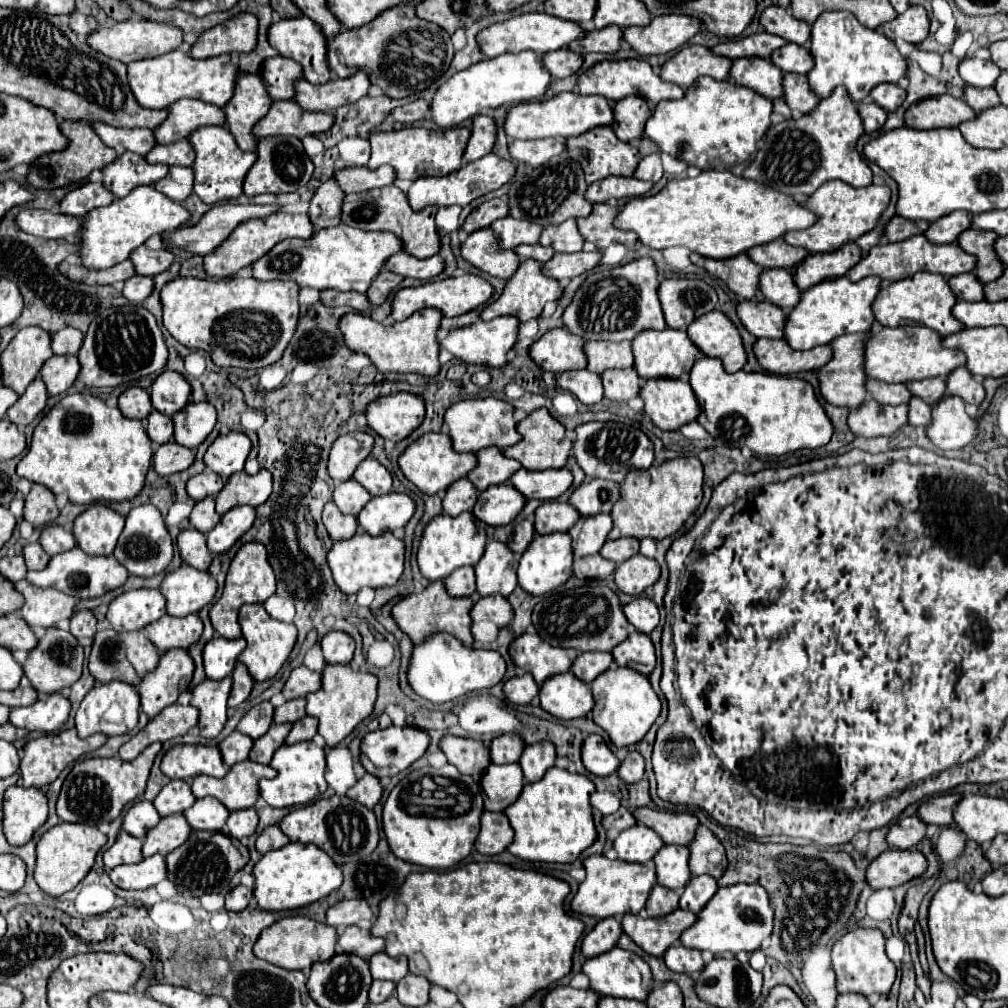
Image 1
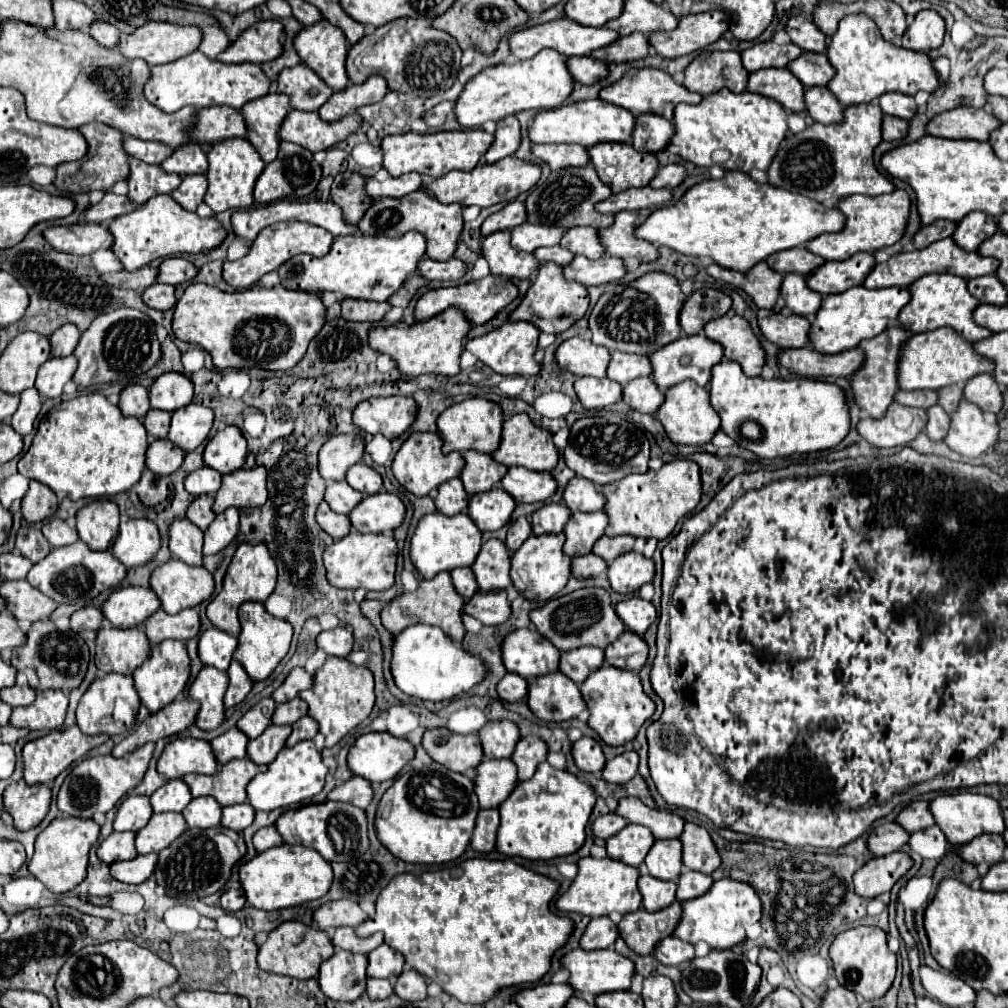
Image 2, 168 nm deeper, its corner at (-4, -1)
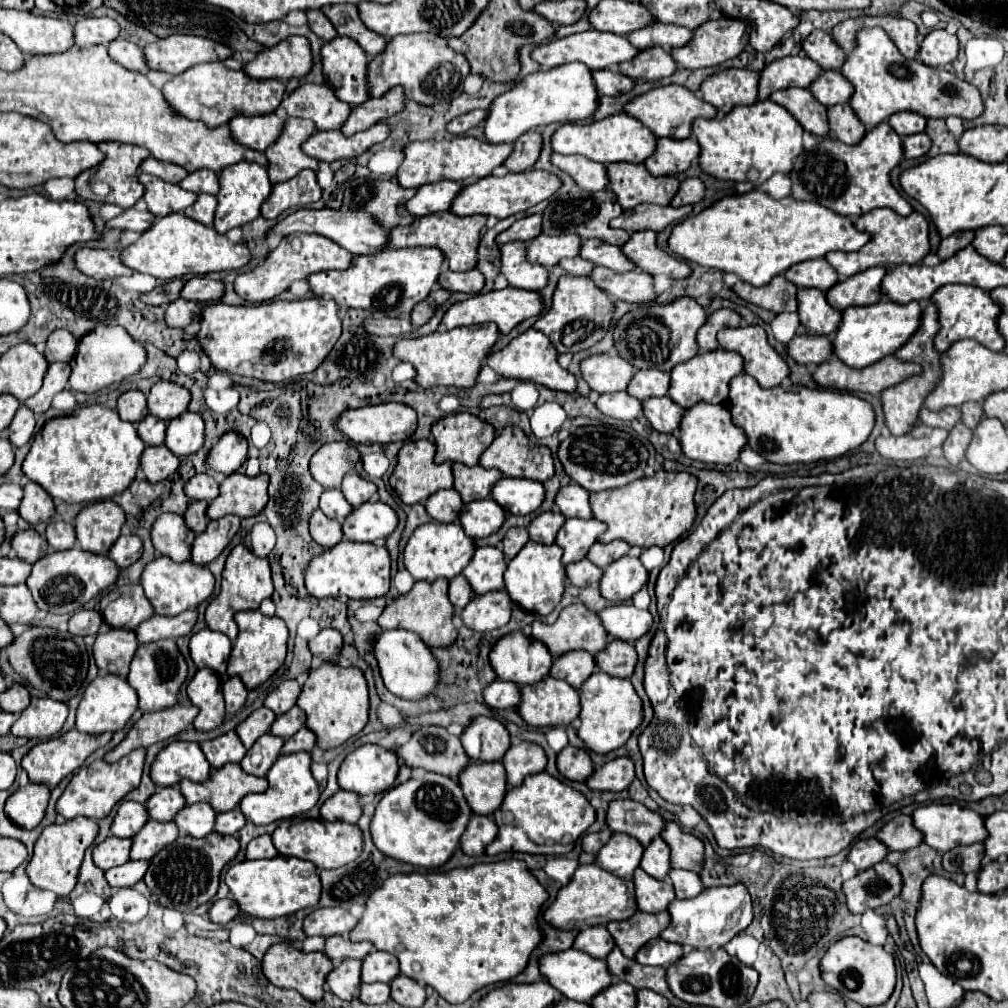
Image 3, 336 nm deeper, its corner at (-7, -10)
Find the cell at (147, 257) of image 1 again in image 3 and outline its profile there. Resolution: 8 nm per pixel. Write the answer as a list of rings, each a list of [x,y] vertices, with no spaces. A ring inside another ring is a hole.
[[[207,276],[191,278],[185,284],[185,288],[181,290],[181,298],[191,300],[191,302],[199,302],[199,304],[217,302],[223,294],[225,294],[225,284],[217,282],[217,280],[211,280]]]

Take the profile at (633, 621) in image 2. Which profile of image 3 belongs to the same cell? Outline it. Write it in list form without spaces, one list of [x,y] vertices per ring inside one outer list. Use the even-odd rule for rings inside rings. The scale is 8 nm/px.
[[[613,604],[597,612],[601,624],[605,626],[609,638],[635,642],[651,628],[651,614],[649,610],[639,610],[633,604]]]

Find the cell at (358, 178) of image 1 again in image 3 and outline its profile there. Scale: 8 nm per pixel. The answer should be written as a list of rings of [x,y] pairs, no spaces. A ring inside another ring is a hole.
[[[449,180],[421,186],[417,194],[405,206],[411,214],[417,214],[417,216],[425,216],[433,212],[447,212],[451,210],[453,198],[457,198],[457,194],[463,188],[465,188],[463,182],[449,182]]]

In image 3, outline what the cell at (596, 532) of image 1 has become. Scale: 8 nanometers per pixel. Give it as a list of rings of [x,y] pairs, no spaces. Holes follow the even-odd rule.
[[[569,518],[561,530],[557,532],[555,544],[559,548],[563,548],[563,558],[561,562],[567,566],[571,562],[577,562],[581,558],[585,558],[589,546],[593,542],[597,542],[597,536],[605,530],[605,522],[589,518],[589,520],[581,520],[581,518]]]

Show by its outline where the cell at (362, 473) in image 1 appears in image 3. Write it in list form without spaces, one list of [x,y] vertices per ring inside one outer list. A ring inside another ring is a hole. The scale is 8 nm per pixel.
[[[355,470],[345,474],[343,478],[343,484],[341,484],[341,492],[343,496],[347,498],[347,502],[353,506],[353,508],[359,508],[361,504],[369,502],[375,498],[377,494],[377,486],[371,482],[371,480],[365,480],[361,478]]]

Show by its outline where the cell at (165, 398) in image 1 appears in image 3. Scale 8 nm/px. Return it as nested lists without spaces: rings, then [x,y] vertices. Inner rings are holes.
[[[159,380],[147,396],[147,406],[153,416],[161,420],[173,420],[187,410],[189,400],[191,400],[191,394],[187,388],[179,384],[175,386],[175,382]]]

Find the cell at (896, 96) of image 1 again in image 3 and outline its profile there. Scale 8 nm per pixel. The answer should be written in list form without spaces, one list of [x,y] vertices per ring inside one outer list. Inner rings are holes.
[[[893,114],[893,118],[889,118],[891,128],[899,134],[899,136],[911,136],[911,134],[919,134],[925,130],[925,118],[921,118],[919,114]]]

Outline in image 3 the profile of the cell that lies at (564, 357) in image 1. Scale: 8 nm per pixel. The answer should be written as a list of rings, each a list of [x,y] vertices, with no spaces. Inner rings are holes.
[[[617,352],[591,356],[581,362],[581,372],[591,390],[599,394],[611,394],[627,390],[637,368],[631,362],[625,362]]]

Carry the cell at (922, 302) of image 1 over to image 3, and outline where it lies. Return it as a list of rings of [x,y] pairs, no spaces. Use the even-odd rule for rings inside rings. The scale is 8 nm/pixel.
[[[949,284],[939,288],[931,302],[937,304],[939,308],[939,322],[941,322],[941,330],[935,338],[935,348],[939,354],[945,354],[945,350],[949,350],[949,346],[953,342],[959,342],[963,338],[973,338],[977,342],[981,342],[983,346],[987,346],[989,350],[1001,352],[1005,348],[1003,336],[997,328],[997,318],[1003,312],[1001,306],[997,306],[997,302],[993,304],[989,292],[975,288],[975,286],[965,286],[965,284]]]

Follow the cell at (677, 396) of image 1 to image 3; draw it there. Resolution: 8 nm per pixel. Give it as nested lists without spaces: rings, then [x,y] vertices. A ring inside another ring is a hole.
[[[701,402],[699,406],[693,406],[691,410],[685,412],[679,434],[681,434],[681,446],[683,446],[685,456],[699,460],[699,462],[709,462],[709,464],[729,466],[729,464],[737,462],[741,450],[747,444],[745,432],[733,424],[727,406],[723,408],[723,406],[713,406],[713,404],[705,404],[705,402]]]

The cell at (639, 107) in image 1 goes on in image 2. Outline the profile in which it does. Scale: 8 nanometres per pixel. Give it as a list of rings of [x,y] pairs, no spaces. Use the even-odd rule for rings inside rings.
[[[644,113],[642,117],[636,117],[632,145],[636,151],[656,153],[668,145],[672,133],[674,133],[674,127],[668,119],[658,117],[654,113]]]

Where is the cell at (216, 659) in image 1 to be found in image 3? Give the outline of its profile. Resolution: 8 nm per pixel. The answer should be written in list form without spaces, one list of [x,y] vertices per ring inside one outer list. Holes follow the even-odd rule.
[[[203,628],[189,640],[189,654],[197,668],[211,668],[219,676],[225,676],[227,660],[231,654],[231,640],[215,630]]]

